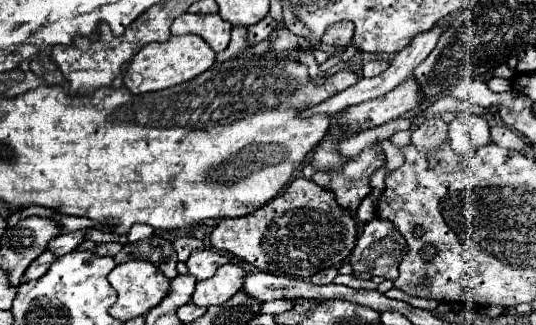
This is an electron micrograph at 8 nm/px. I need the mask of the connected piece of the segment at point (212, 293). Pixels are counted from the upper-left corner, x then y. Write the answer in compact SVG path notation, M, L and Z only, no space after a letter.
M226 263L222 267L218 267L218 271L214 273L214 277L198 281L192 301L196 305L202 307L210 307L210 305L222 305L226 303L236 291L242 289L246 271L236 265L236 263Z

